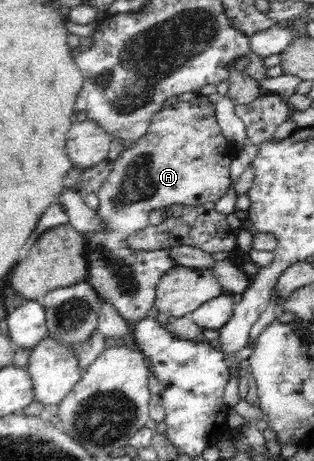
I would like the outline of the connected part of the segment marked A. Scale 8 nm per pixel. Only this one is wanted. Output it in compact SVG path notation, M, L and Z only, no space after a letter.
M196 95L191 101L179 101L173 105L166 105L152 115L151 125L147 133L143 134L137 141L127 143L127 147L119 154L114 161L107 179L98 193L99 207L97 214L101 222L105 224L105 231L87 233L87 262L89 271L85 278L95 291L108 304L111 304L125 318L127 325L134 328L134 325L141 320L149 318L149 309L153 307L156 298L156 285L160 277L167 273L168 269L177 266L173 261L167 248L155 249L153 251L133 251L125 243L127 236L136 234L143 227L150 225L149 213L157 209L166 209L175 203L183 205L203 205L209 201L221 199L229 187L229 165L235 157L235 149L227 143L217 116L215 107L209 103L209 99L203 99L203 95Z

